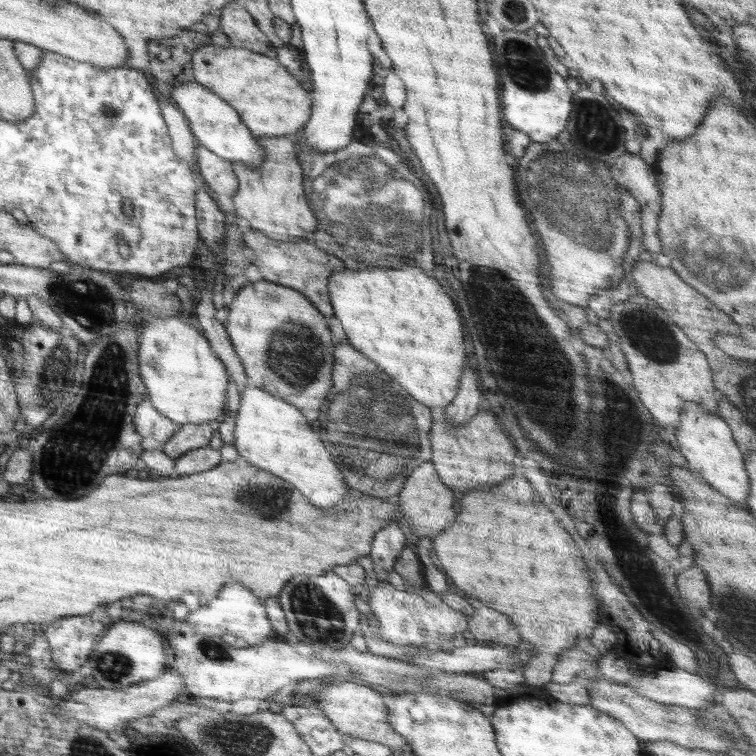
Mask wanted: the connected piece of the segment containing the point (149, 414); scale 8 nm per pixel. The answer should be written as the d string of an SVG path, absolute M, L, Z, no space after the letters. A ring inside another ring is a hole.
M148 398L139 402L133 414L133 423L138 434L143 438L152 437L165 443L179 428L179 425L162 416Z

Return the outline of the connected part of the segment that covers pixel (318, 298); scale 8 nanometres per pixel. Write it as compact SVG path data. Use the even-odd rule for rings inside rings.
M252 228L246 229L243 241L247 248L255 254L253 264L258 267L264 280L289 286L301 292L325 317L334 316L328 289L329 276L348 269L337 255L326 254L326 251L314 246L314 243L306 239L296 242L277 241L268 238L265 234L254 232Z

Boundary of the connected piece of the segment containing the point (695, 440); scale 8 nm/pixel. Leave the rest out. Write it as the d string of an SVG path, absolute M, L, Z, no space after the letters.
M687 402L679 414L679 423L673 432L677 440L677 446L679 446L678 451L680 451L682 456L688 461L690 470L697 470L700 476L702 476L714 490L724 495L724 497L734 500L734 502L740 504L740 506L747 504L748 494L750 494L750 483L745 469L745 455L738 448L731 428L722 417L718 414L709 413L700 405L696 405L695 402Z

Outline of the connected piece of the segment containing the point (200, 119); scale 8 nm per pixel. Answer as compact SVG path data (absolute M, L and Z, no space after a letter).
M188 82L188 84L180 84L176 86L168 97L172 103L184 113L190 130L198 139L199 145L214 152L219 158L224 158L230 162L242 162L248 168L258 168L262 166L266 151L263 146L259 145L259 140L254 136L248 127L241 121L240 115L233 106L228 106L222 98L218 98L216 94L212 94L208 88L204 88L196 82Z

